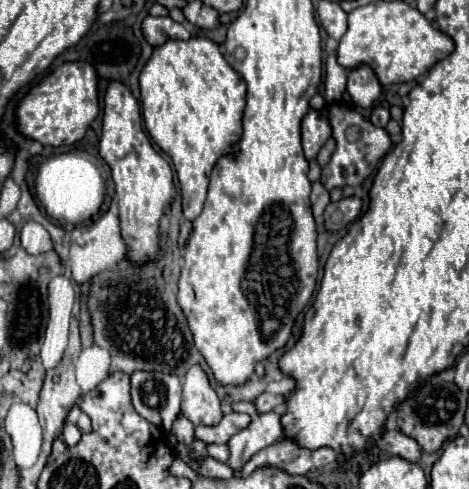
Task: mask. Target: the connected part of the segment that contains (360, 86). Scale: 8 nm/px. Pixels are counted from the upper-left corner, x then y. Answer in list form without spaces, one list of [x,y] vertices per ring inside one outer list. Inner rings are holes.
[[[361,65],[349,73],[347,91],[355,105],[373,107],[377,103],[377,99],[381,97],[381,83],[377,81],[375,73],[369,67]]]

